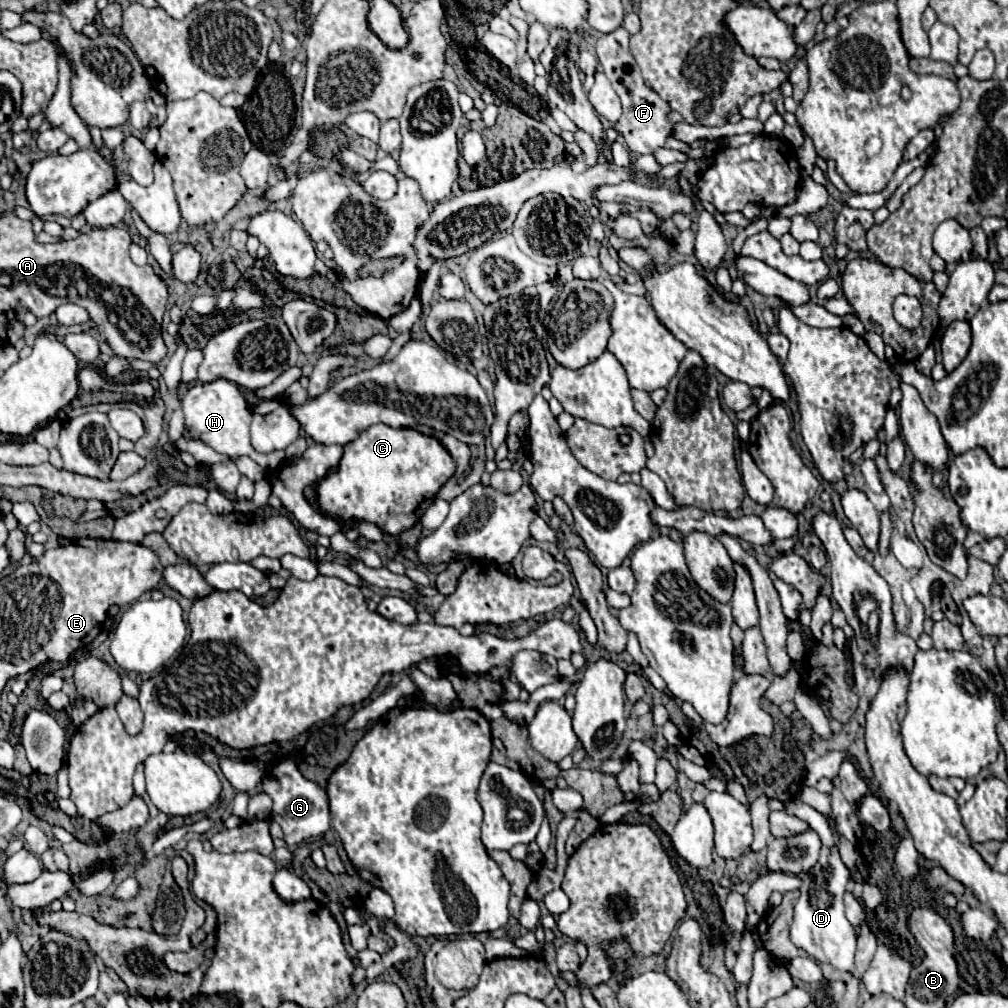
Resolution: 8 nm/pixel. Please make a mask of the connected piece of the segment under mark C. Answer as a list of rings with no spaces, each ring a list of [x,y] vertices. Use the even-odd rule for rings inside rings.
[[[379,423],[363,431],[359,439],[347,443],[343,449],[345,453],[337,471],[329,473],[317,487],[321,511],[343,521],[371,521],[389,535],[399,535],[401,531],[413,527],[433,503],[441,485],[455,473],[455,459],[445,451],[445,447],[437,439],[427,437],[415,429],[393,429]]]

